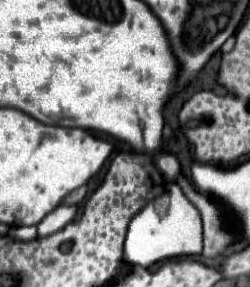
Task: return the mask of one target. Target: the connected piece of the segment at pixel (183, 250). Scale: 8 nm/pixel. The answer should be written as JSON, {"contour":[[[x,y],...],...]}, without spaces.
{"contour":[[[176,182],[166,186],[168,192],[168,210],[166,214],[158,214],[154,204],[142,208],[128,224],[128,234],[124,242],[124,260],[128,264],[140,264],[150,268],[158,260],[176,258],[176,256],[192,256],[202,252],[202,220],[196,206],[184,196],[182,188]]]}

